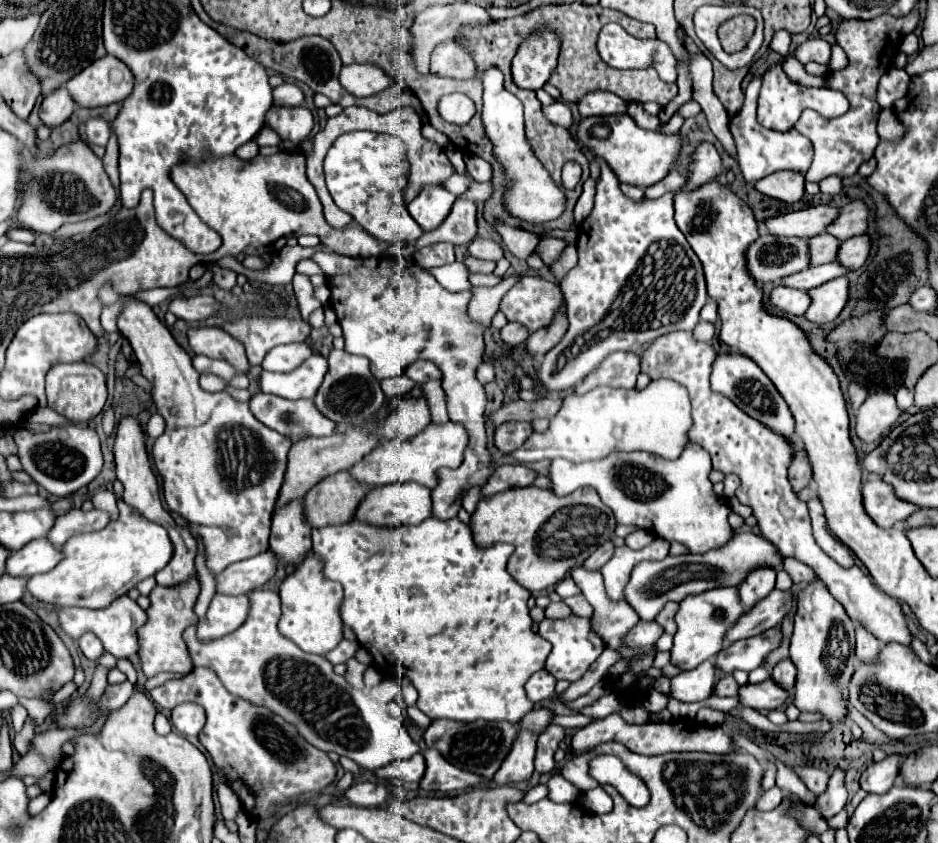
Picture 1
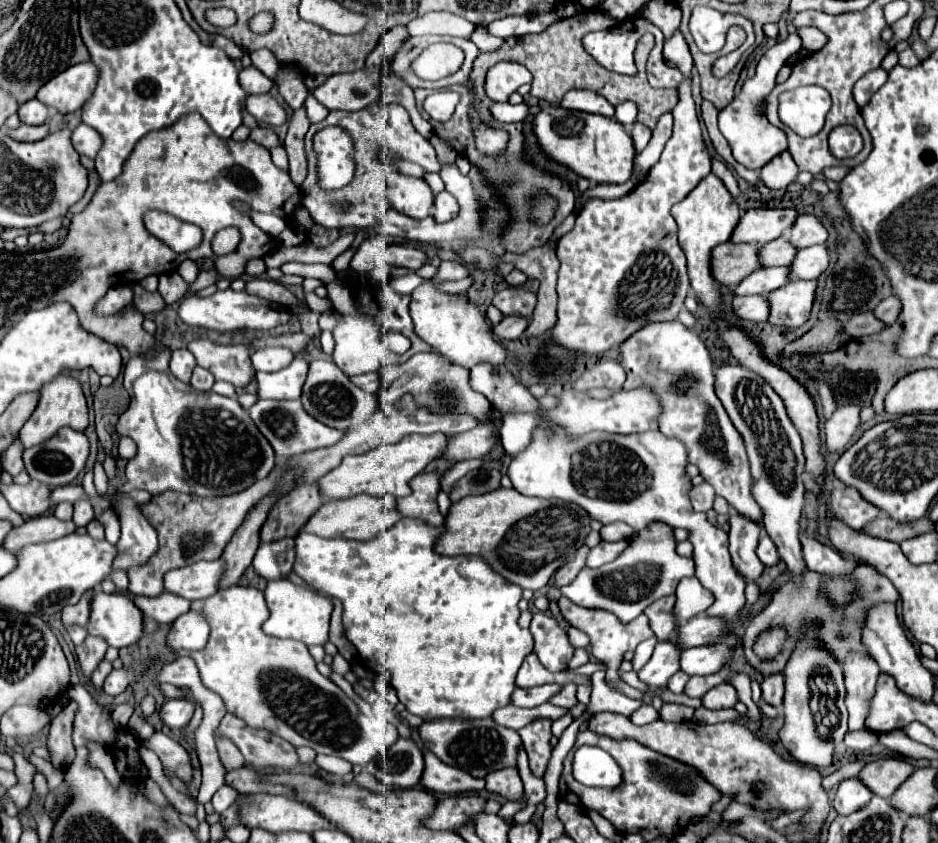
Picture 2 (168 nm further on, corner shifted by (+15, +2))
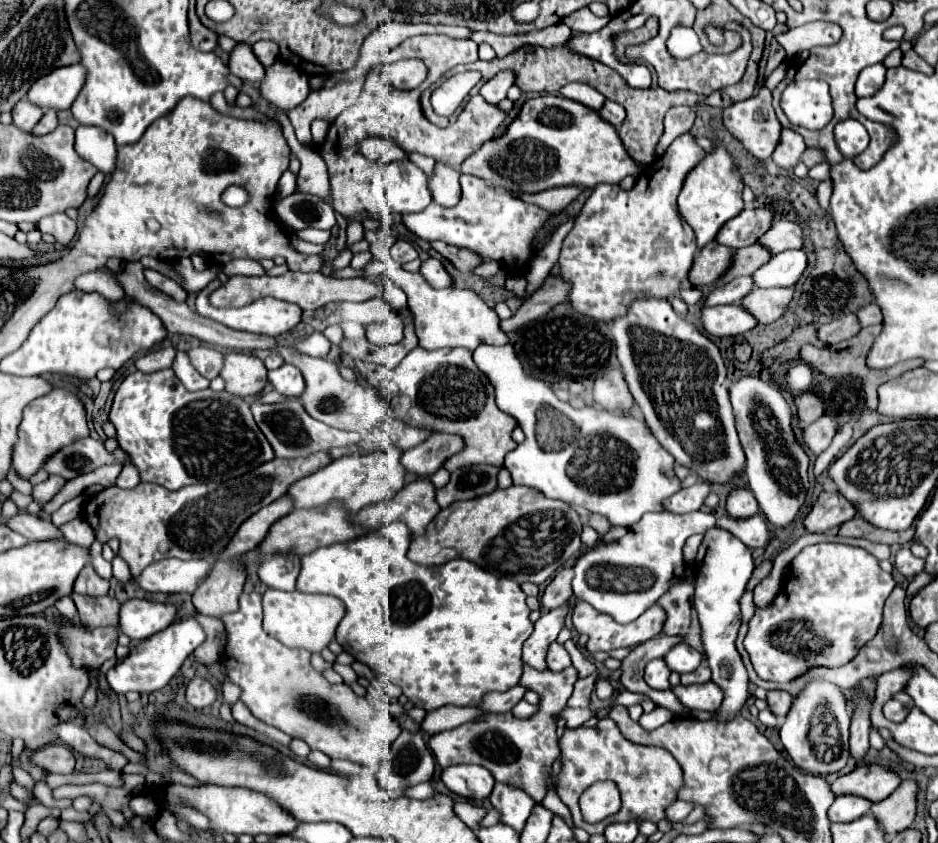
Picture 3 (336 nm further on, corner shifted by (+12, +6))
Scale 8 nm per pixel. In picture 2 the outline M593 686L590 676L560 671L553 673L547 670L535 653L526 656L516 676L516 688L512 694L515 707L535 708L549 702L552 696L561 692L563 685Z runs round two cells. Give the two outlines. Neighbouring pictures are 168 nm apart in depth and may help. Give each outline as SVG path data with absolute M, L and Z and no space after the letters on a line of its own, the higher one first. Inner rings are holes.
M535 653L526 656L521 668L519 668L516 676L516 687L519 688L535 688L543 686L543 684L557 683L593 686L590 676L578 675L560 671L553 673L547 670L539 661Z
M557 683L543 684L535 688L516 687L512 694L512 703L515 707L535 708L544 702L549 702L552 696L559 694L564 686Z

